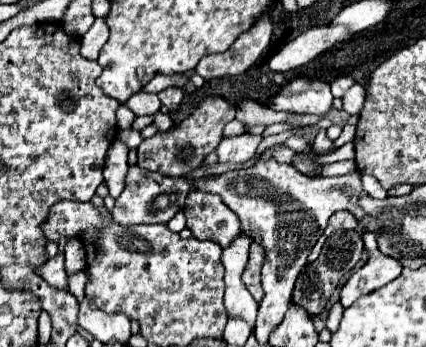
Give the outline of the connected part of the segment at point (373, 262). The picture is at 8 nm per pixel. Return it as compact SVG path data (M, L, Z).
M366 232L364 234L364 244L366 244L366 250L370 254L370 260L366 262L364 268L356 270L350 276L350 280L344 284L344 288L340 292L340 304L344 308L352 306L362 294L368 294L372 290L392 282L402 272L402 266L400 266L398 260L388 258L378 250L376 238L378 238L376 232Z

